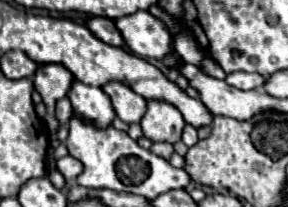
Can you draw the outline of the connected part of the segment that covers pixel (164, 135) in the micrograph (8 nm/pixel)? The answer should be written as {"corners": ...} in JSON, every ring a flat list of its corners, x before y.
{"corners":[[148,99,146,101,146,113,140,121,144,137,152,141,168,141,176,143,180,141,182,129,184,129,184,119,182,113,168,101,158,101,158,99]]}

